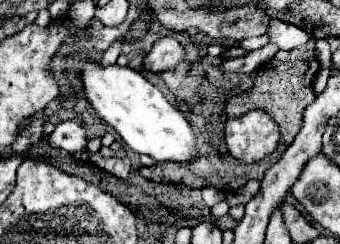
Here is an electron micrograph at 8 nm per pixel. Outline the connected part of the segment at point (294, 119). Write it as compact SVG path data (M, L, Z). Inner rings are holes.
M312 36L308 40L308 48L296 48L292 52L280 52L270 62L260 66L256 72L256 80L254 80L252 88L242 92L242 94L228 98L226 108L222 112L222 120L228 122L232 118L246 114L248 110L264 108L264 110L268 110L268 114L272 118L276 118L276 122L280 124L282 130L293 130L289 135L295 137L296 130L302 128L302 114L304 114L306 106L312 104L316 98L316 94L312 90L312 82L314 82L318 70L320 70L320 62L316 60L316 38ZM306 50L308 50L308 60L302 58L302 54L306 54Z

